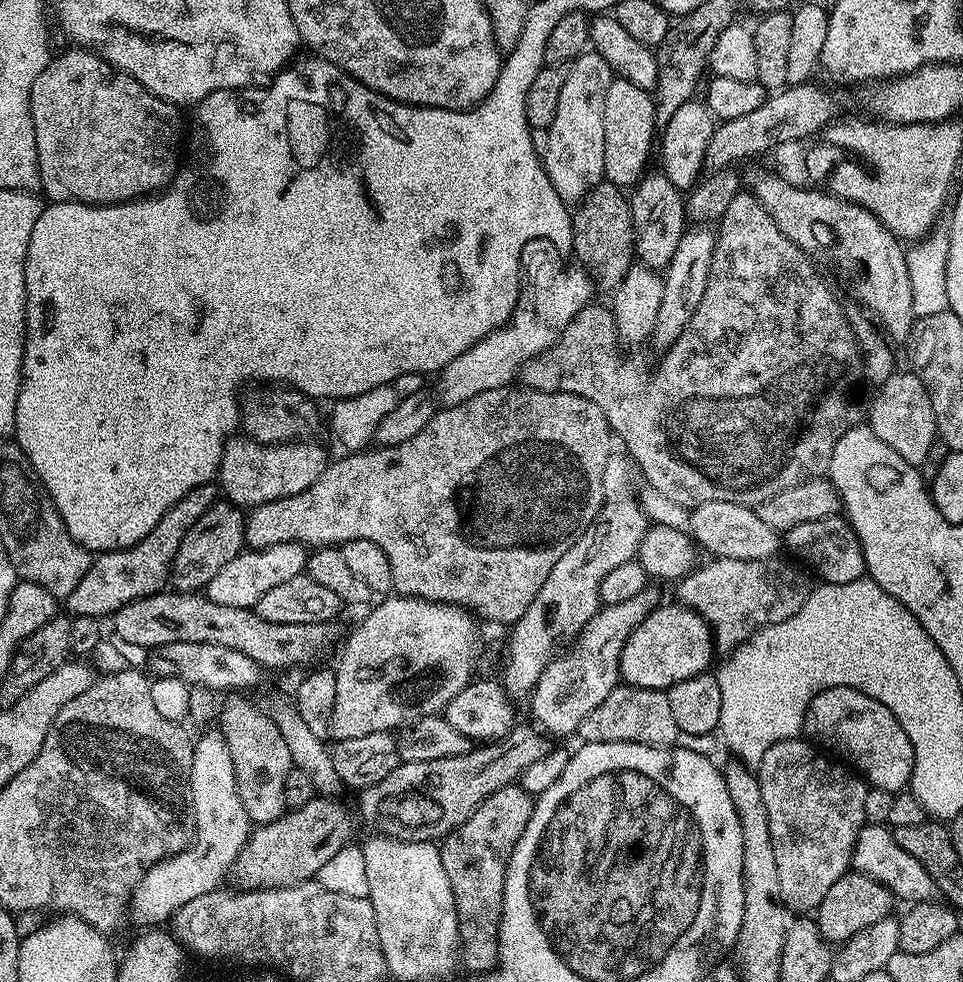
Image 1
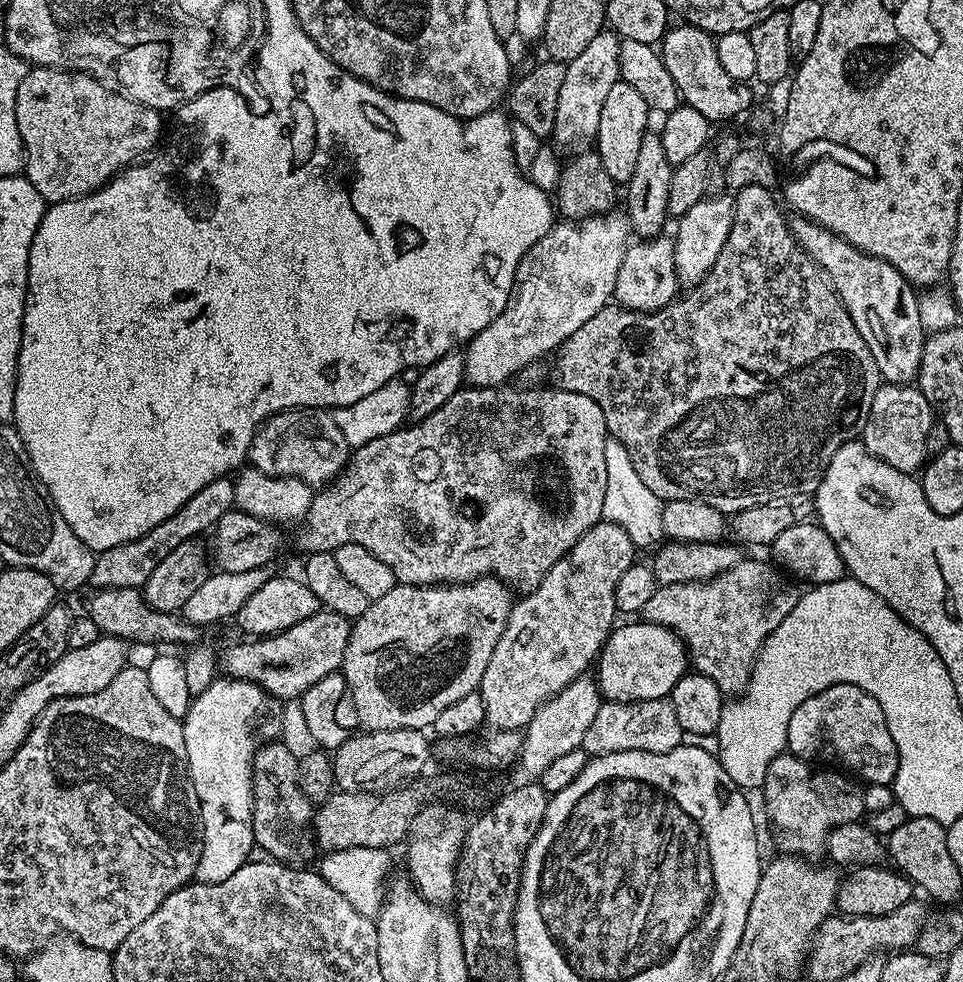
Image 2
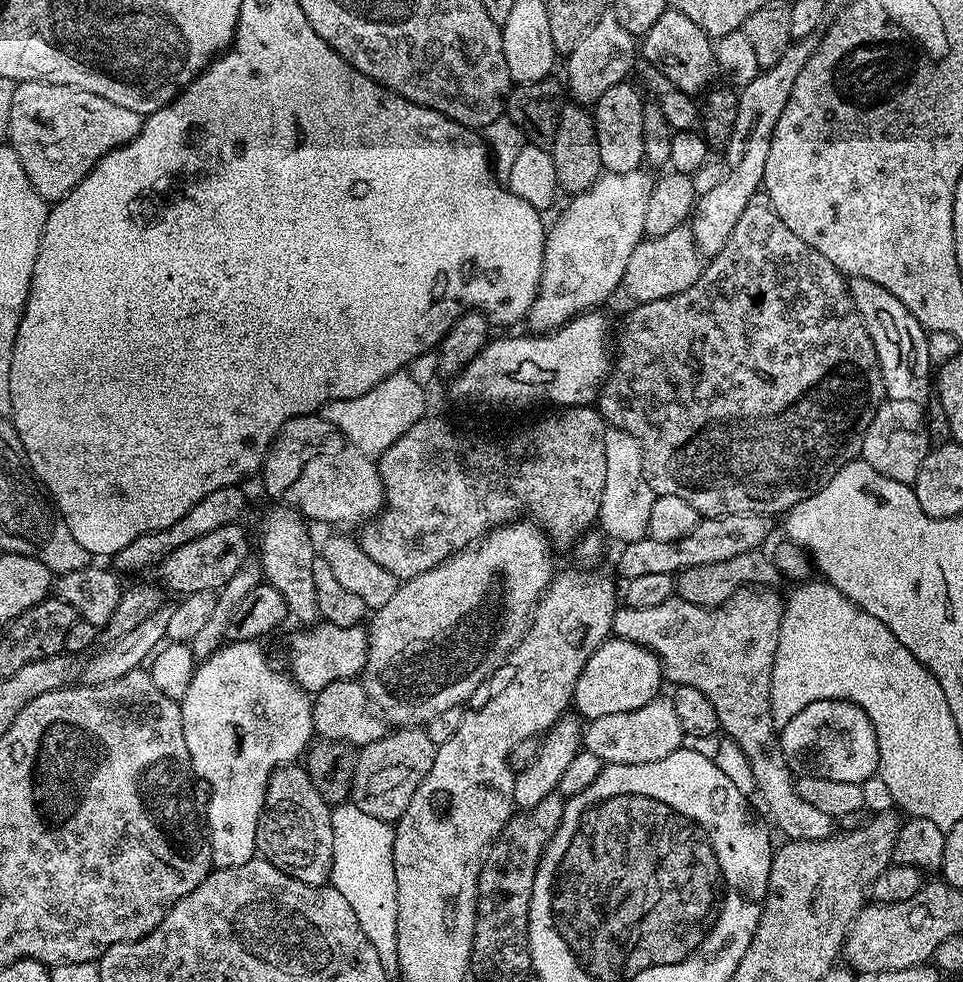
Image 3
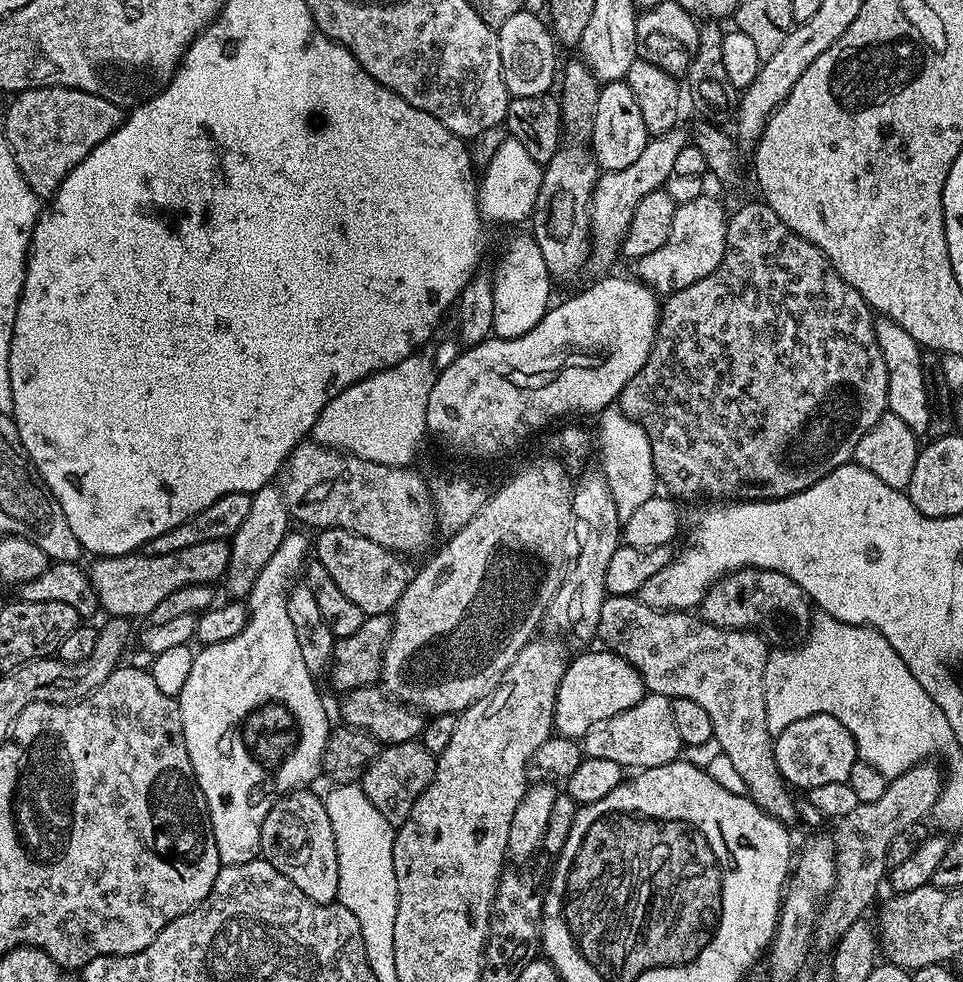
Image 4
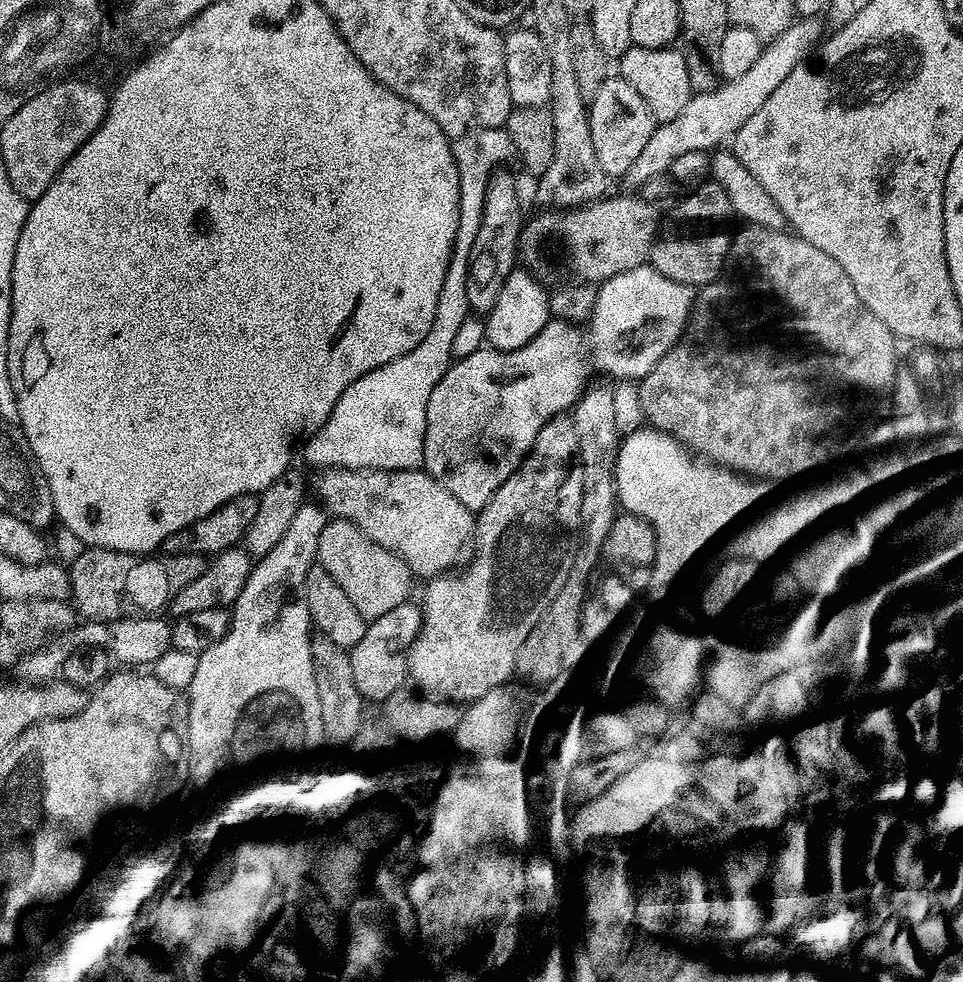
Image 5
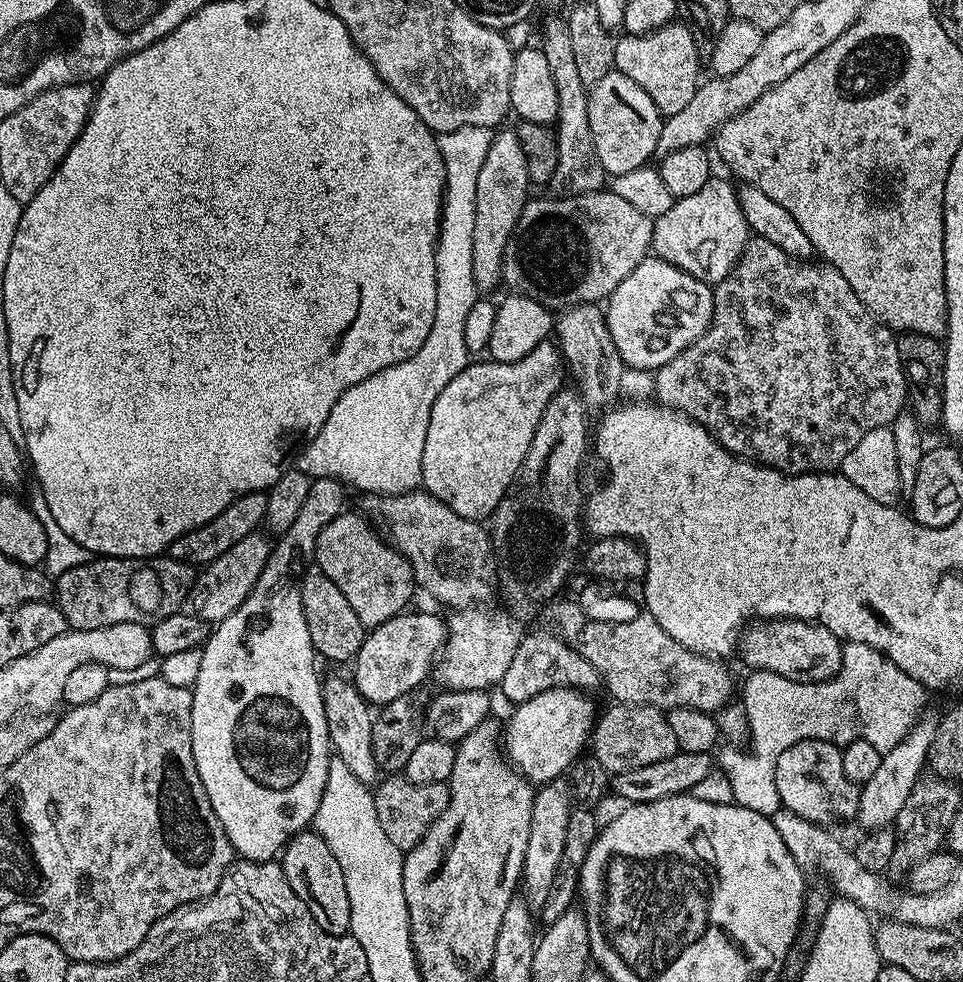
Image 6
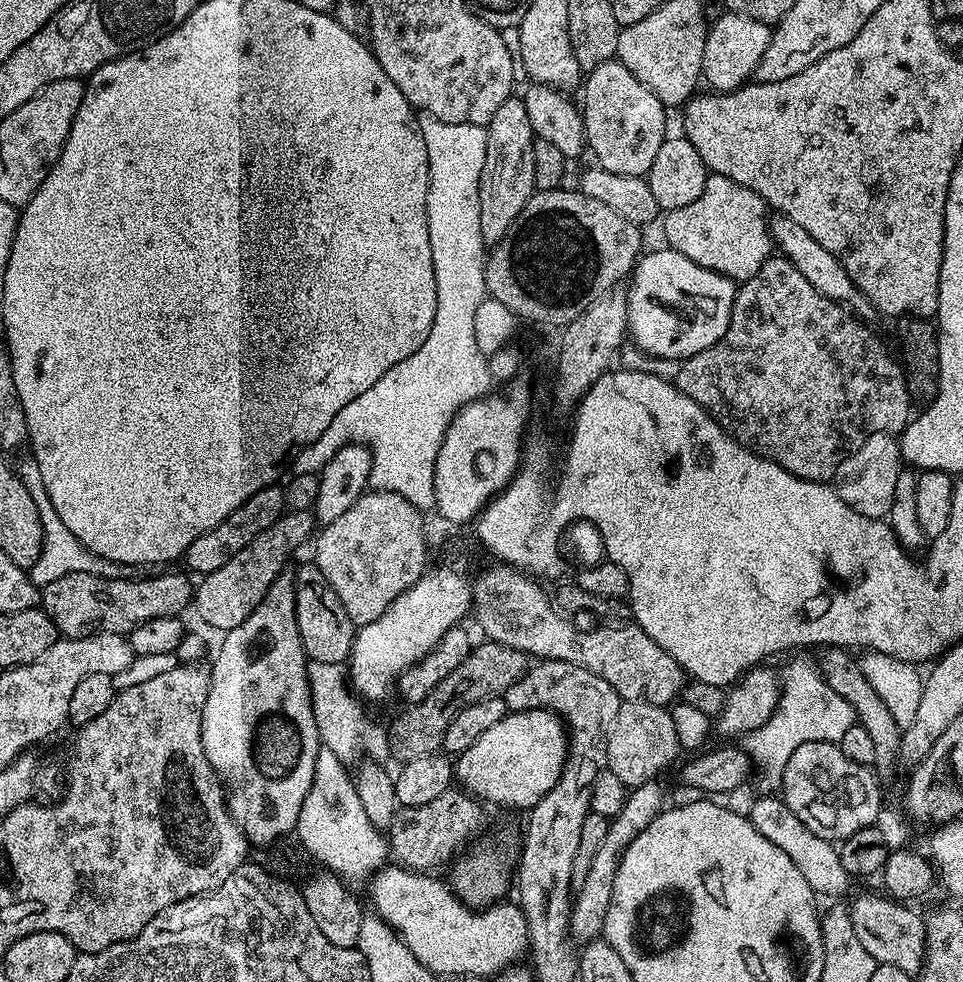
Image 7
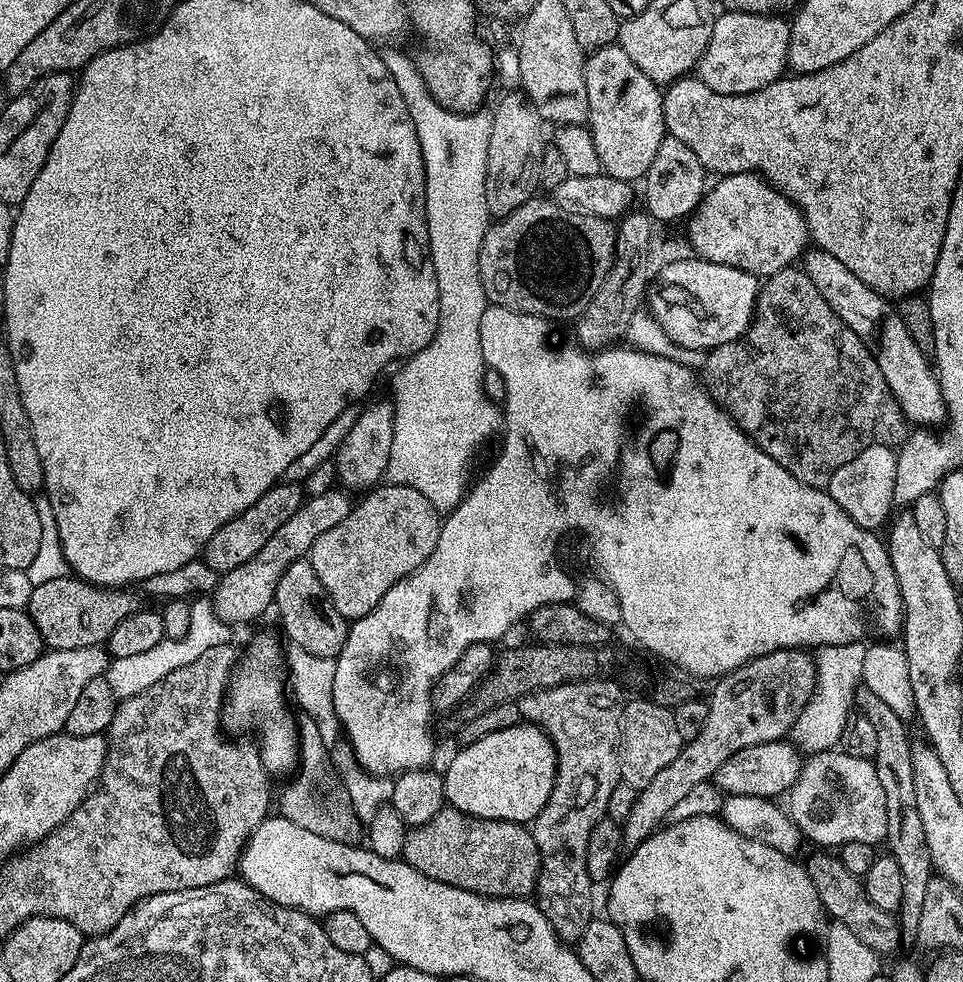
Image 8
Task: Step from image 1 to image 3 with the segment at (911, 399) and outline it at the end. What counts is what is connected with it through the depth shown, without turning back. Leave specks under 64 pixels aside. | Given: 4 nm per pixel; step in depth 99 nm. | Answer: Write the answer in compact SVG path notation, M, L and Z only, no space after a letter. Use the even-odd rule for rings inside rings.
M885 399L878 406L866 430L860 447L860 456L867 464L874 466L878 474L886 474L886 478L894 478L894 482L915 485L918 466L922 466L929 450L925 409L914 402Z

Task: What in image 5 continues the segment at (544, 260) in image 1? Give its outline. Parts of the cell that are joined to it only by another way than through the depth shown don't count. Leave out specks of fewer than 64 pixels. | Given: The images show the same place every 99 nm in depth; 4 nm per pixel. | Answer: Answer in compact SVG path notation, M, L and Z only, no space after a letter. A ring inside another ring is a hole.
M816 18L797 19L778 38L767 41L761 47L758 62L754 62L754 66L750 66L750 70L746 70L746 74L727 82L721 82L716 85L714 90L709 92L695 93L690 98L690 102L686 102L686 107L676 117L670 118L670 122L656 124L650 134L650 142L646 142L642 154L638 154L634 166L630 166L630 170L622 178L623 183L643 186L654 177L665 175L671 169L674 158L679 158L681 154L690 154L690 150L708 152L717 146L723 145L720 144L723 140L724 143L731 141L742 126L742 122L746 122L746 118L751 118L762 106L762 102L766 102L766 98L770 98L770 94L774 94L774 90L778 90L778 86L786 78L786 74L790 74L790 70L794 70L794 66L798 66L817 47L818 41L821 39L819 23L821 21Z

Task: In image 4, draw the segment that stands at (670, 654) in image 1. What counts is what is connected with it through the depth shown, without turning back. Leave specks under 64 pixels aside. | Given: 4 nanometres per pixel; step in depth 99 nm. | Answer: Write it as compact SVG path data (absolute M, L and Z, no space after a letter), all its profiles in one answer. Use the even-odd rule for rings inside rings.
M599 651L573 655L562 674L552 723L555 731L563 737L583 738L594 722L602 722L602 718L614 718L614 714L630 710L630 706L634 706L646 694L644 679L629 660L616 652Z

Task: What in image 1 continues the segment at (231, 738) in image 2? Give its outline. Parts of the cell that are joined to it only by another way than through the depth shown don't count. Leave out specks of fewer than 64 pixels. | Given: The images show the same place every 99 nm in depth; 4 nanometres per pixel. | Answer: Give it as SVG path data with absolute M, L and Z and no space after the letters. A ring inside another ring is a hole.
M219 734L204 736L195 741L192 750L192 805L198 825L198 835L191 848L177 856L159 860L138 882L132 892L130 920L140 926L160 926L169 921L186 902L210 894L221 887L242 846L250 835L250 821L238 798L238 786L234 778L234 762L230 762L230 750Z

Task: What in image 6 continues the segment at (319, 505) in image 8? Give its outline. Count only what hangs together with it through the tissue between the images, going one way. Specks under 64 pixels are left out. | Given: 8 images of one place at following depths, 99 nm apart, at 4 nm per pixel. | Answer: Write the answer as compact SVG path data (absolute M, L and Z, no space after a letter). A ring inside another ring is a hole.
M257 530L250 533L238 546L230 546L222 558L214 558L214 562L203 565L196 573L196 581L190 590L190 594L184 599L184 608L190 614L207 620L209 625L215 626L225 620L254 590L254 582L258 582L258 576L266 566L266 562L272 553L273 541L263 531Z

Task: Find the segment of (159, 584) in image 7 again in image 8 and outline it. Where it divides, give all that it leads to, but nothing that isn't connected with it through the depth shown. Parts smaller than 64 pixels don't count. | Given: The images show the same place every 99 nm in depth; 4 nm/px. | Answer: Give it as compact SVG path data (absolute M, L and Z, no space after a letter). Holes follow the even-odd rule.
M66 575L51 579L34 588L26 611L42 634L45 649L74 650L82 646L100 646L110 638L114 626L137 611L138 604L131 591L118 588L102 588L85 580Z

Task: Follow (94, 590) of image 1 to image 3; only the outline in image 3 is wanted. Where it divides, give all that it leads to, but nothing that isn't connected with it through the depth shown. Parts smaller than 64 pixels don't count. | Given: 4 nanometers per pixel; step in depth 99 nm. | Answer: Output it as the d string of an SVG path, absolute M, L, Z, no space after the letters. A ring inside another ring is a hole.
M235 484L222 486L222 490L214 490L214 494L206 494L206 498L202 498L202 502L198 502L185 516L178 518L178 522L174 522L174 526L166 526L162 530L142 534L142 538L134 538L134 542L130 542L130 546L122 546L122 550L116 552L114 563L117 566L115 565L115 567L121 573L144 572L147 568L152 567L155 569L164 563L164 559L170 553L178 550L178 546L182 546L186 542L194 542L194 538L202 538L202 534L210 534L210 530L218 530L218 526L237 523L241 519L239 516L244 512L242 489L243 487Z

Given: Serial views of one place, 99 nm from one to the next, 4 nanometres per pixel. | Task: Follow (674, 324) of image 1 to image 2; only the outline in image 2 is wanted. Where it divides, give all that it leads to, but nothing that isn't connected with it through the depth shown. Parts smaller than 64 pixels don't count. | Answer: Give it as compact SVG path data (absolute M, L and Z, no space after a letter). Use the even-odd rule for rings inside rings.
M705 195L696 205L690 206L686 214L676 221L674 231L674 274L678 278L681 289L696 288L706 278L710 266L718 262L718 254L722 254L722 246L726 246L726 238L730 238L730 226L734 226L734 199L731 195Z

